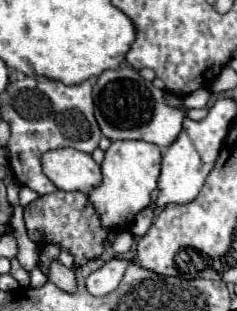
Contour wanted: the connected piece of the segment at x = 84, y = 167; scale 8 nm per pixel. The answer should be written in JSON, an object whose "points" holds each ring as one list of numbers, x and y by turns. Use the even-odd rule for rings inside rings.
{"points":[[73,148,51,150,43,156,45,176,65,192,89,192,101,184,99,164]]}

